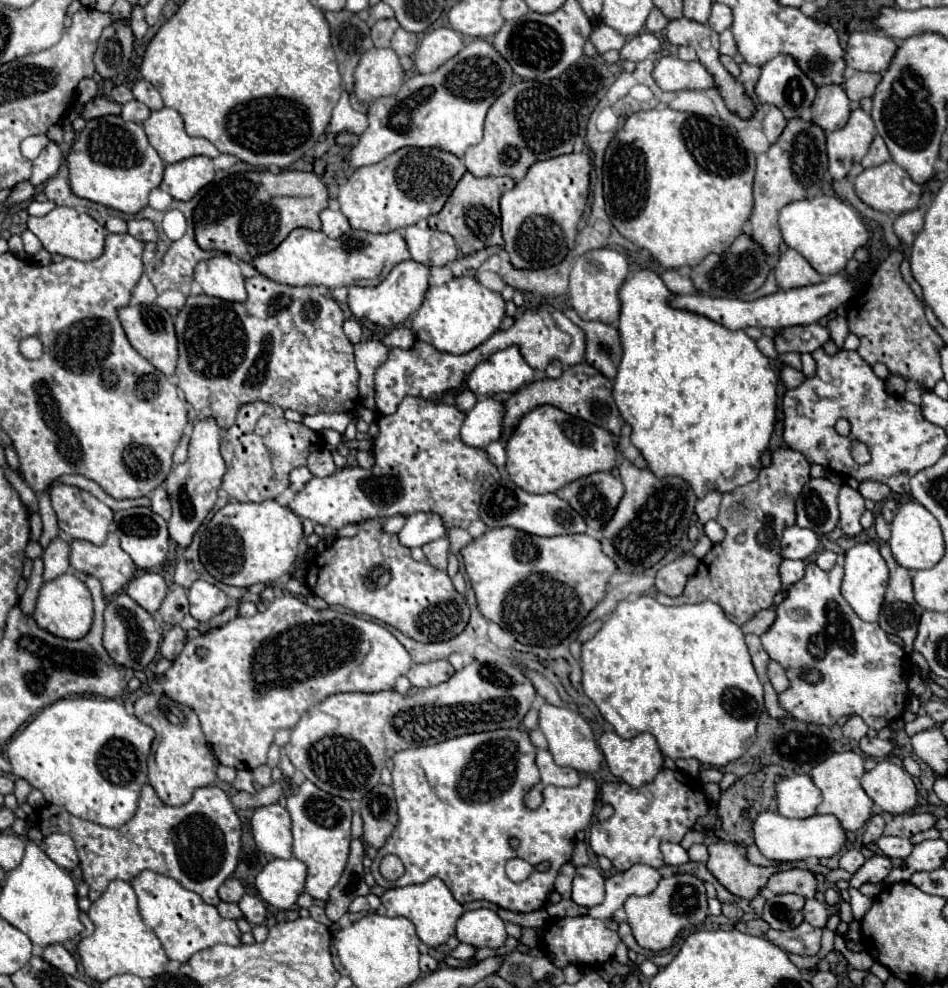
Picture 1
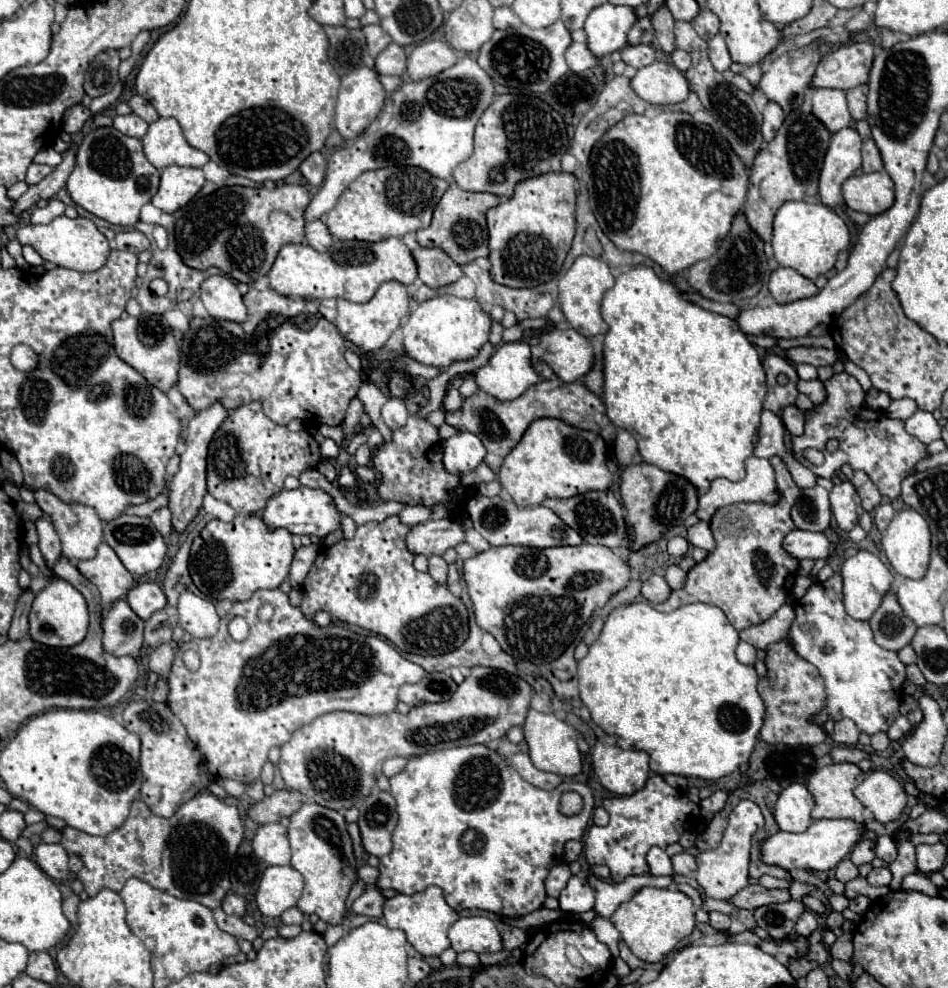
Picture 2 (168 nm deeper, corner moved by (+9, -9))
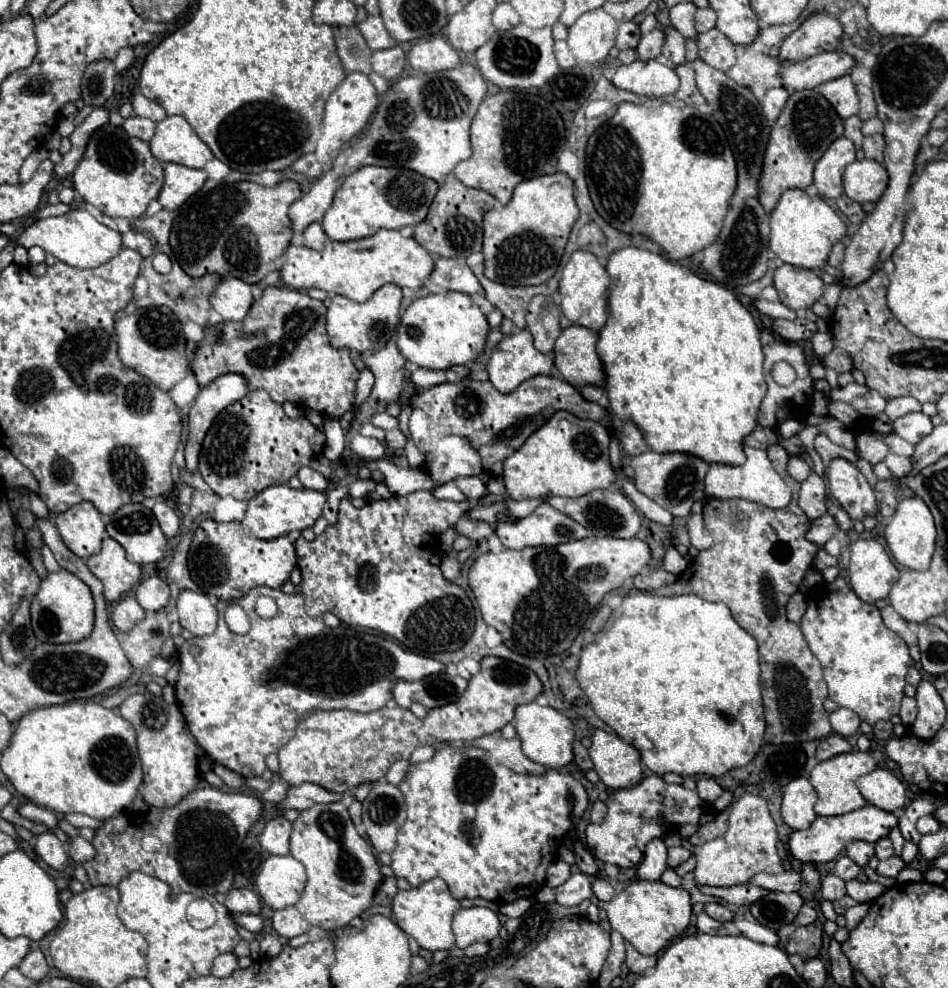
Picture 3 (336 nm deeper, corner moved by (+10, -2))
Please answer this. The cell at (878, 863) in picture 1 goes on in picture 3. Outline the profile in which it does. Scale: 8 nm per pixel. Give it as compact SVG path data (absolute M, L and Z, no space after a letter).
M892 856L892 858L880 860L876 872L878 872L880 876L892 876L892 878L896 878L898 872L900 872L905 866L906 864L902 862L898 856Z

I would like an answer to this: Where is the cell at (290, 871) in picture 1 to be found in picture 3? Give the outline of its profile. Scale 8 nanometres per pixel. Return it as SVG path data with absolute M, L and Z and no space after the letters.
M268 856L256 878L260 898L272 910L294 906L306 886L306 870L292 856Z

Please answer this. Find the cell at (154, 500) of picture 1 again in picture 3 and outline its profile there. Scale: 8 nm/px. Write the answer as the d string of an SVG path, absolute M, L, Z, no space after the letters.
M158 500L152 508L162 532L172 538L176 532L178 532L178 526L180 526L180 516L174 512L174 508L170 508L170 504L166 500Z

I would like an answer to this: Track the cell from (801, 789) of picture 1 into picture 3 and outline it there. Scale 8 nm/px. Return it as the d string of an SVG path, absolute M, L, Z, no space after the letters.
M794 778L790 784L786 784L782 794L782 820L792 830L808 828L816 818L816 800L816 790L808 778Z

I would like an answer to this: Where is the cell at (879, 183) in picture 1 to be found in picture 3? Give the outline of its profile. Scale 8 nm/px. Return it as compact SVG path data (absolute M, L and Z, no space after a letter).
M856 160L846 166L844 194L854 202L876 202L888 188L888 172L874 160Z

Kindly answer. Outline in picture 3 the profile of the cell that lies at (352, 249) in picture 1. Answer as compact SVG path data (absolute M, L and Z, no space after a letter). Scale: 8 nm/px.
M378 230L376 234L360 240L330 240L322 250L290 244L280 268L280 280L294 290L322 288L332 294L348 296L356 302L364 302L386 282L394 282L402 288L420 288L430 276L432 266L432 256L414 238L404 238L398 230Z

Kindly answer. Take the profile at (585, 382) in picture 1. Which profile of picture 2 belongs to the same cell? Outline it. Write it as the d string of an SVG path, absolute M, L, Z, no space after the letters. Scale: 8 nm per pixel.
M543 379L537 385L531 385L521 397L517 397L513 401L499 401L479 389L471 397L463 399L463 405L459 411L445 411L447 425L455 427L457 431L475 433L483 441L483 445L487 447L485 463L493 469L493 473L499 473L499 467L501 467L505 455L521 441L527 427L535 419L541 419L541 417L555 417L555 419L565 421L567 425L573 425L579 429L589 429L593 433L599 433L609 445L613 443L611 421L605 415L603 401L579 381L565 385L561 379Z

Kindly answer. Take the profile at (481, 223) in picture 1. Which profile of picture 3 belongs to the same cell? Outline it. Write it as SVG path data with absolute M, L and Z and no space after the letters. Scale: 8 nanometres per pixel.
M448 176L440 186L430 212L424 222L416 224L414 240L422 244L430 254L448 256L448 258L466 258L472 252L482 250L482 218L486 210L494 208L496 198L484 190L464 186L456 176Z

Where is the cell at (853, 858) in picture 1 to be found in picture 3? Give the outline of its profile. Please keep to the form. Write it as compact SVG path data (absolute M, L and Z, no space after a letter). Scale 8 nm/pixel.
M840 856L840 858L836 858L836 864L834 864L832 872L842 880L852 880L860 872L860 866L854 860L850 860L848 856Z

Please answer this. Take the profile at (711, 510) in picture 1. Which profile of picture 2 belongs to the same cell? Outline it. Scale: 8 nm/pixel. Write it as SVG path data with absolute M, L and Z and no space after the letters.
M751 455L745 463L747 475L741 481L715 479L707 493L699 497L697 515L701 521L711 521L719 507L731 503L769 503L779 501L779 487L775 485L775 473L767 459Z

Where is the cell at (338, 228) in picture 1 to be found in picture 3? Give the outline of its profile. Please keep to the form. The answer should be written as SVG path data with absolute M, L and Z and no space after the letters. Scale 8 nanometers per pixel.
M312 222L304 230L304 240L306 240L306 246L310 246L314 250L322 250L322 246L328 240L328 236L326 236L326 232L324 232L324 228L322 228L320 222Z

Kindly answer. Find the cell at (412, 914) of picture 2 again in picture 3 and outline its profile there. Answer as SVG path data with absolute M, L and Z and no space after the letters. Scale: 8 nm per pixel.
M432 878L432 880L424 882L422 886L398 892L392 898L392 912L394 912L396 924L408 936L412 936L424 950L430 950L430 952L452 948L454 934L452 934L450 922L458 908L460 908L458 900L452 898L452 894L448 892L448 886L446 886L446 882L442 882L442 878Z

